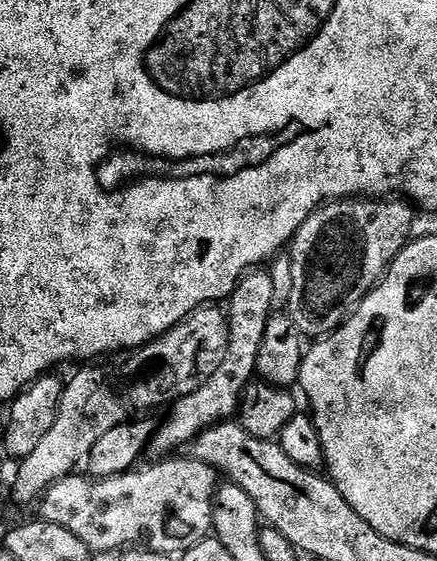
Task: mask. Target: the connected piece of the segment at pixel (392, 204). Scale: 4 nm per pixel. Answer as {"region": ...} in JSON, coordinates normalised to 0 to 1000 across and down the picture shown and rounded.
{"region":[[[808,351],[762,355],[730,369],[709,387],[700,387],[664,435],[668,471],[661,519],[654,524],[654,558],[668,567],[668,579],[689,599],[707,597],[707,606],[721,608],[757,597],[817,542],[858,515],[902,458],[911,458],[911,451],[945,424],[941,373],[945,374],[915,351]]]}

